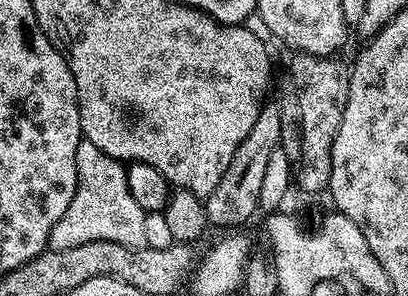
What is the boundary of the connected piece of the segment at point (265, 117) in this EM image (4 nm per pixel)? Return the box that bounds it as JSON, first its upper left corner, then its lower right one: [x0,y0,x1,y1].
[205,99,281,227]

